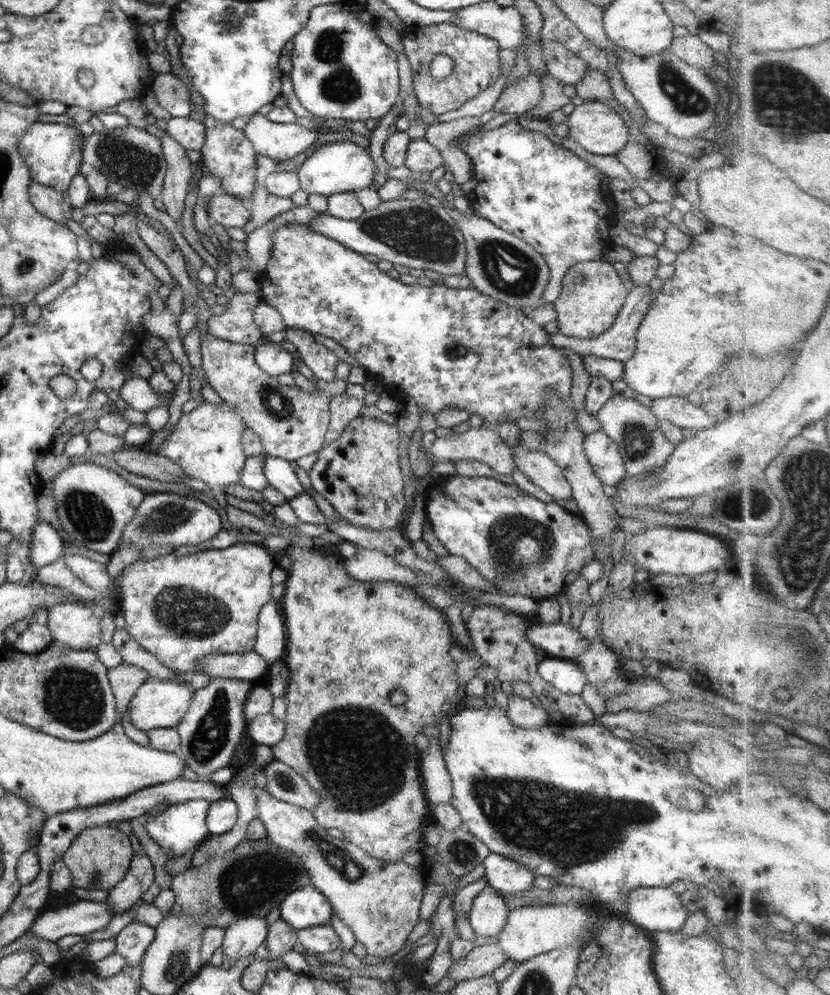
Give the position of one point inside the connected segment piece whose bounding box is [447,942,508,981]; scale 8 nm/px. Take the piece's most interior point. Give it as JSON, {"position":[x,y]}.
{"position":[483,960]}

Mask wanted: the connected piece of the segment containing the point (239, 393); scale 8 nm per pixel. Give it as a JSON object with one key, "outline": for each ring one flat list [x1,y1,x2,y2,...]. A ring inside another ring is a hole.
{"outline":[[212,335,201,340,201,354,202,370,208,385,234,407,246,427,260,436,266,456,292,462,321,450,332,418,332,398,345,393,347,380,337,375,330,382,314,379,314,393,303,392,296,385,281,386,257,365,255,347,231,343]]}

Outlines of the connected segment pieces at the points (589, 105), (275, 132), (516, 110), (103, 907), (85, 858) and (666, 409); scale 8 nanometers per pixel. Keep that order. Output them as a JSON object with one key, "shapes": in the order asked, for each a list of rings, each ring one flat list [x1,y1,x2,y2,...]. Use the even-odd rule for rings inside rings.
{"shapes":[[[577,101,577,107,567,116,566,121,569,126,569,136,592,154,615,155,626,146,628,141,633,139,622,117,609,105,600,101]],[[256,113,243,128,254,152,272,158,276,163,290,160,317,142,321,129,310,131,295,122,278,124]],[[530,73,526,78,506,86,493,106,495,114,523,114,534,108,542,98,541,77]],[[75,900,67,908,43,911,24,936,58,942,64,936,88,935,111,927,114,914,108,901]],[[102,825,84,829,72,841,70,848,67,848,61,859,70,869,72,888,110,891,126,878,133,854,132,845,126,833,119,828]],[[670,396,668,398,652,399,650,411,660,421,670,421,681,430,702,431,715,426,718,422,706,411,691,404,684,397]]]}

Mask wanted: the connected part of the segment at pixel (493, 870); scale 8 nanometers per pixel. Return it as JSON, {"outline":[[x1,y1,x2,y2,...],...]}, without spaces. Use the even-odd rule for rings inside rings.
{"outline":[[494,852,486,856,483,862,487,885,493,887,500,894,520,895,534,887,536,875,530,873,530,870,526,869,524,865,518,865,513,860]]}

